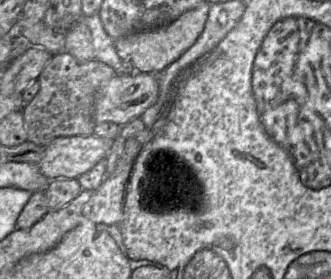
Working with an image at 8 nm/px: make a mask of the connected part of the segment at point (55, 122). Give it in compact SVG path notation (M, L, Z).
M68 52L52 55L44 66L37 80L39 91L36 96L22 108L27 141L46 146L59 137L91 135L96 125L94 120L95 93L99 87L116 75L113 68L99 60L80 61Z

